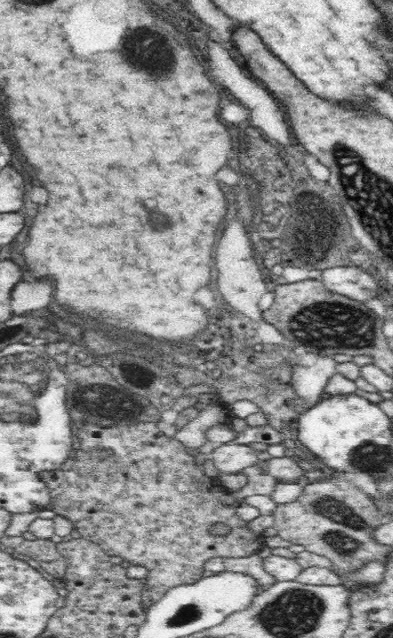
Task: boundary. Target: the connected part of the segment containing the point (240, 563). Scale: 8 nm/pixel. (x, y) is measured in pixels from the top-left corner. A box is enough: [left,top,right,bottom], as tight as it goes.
[205,554,277,587]

